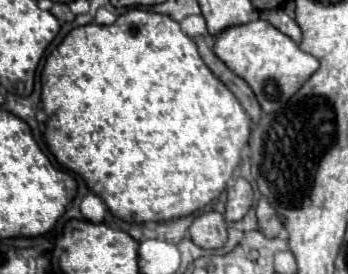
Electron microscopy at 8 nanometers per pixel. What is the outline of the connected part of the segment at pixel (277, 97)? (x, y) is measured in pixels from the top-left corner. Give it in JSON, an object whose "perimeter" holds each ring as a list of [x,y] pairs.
{"perimeter":[[[258,18],[254,22],[224,30],[214,38],[214,54],[252,88],[264,114],[282,108],[294,92],[318,70],[318,60],[298,48],[286,34],[276,30],[270,22]]]}

